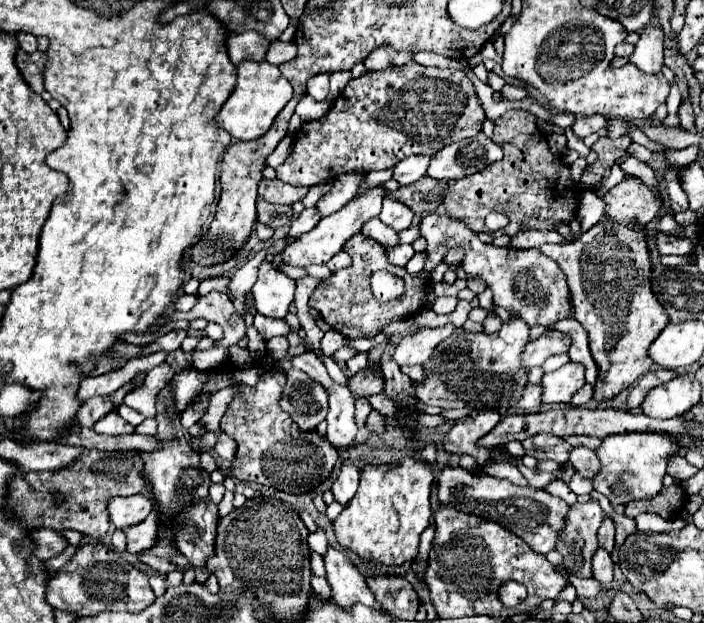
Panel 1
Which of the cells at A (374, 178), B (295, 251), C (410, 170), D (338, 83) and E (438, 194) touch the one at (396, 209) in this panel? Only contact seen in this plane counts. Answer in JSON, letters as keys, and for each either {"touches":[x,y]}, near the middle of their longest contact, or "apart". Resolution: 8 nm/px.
{"A":"apart","B":{"touches":[381,206]},"C":"apart","D":"apart","E":{"touches":[401,202]}}

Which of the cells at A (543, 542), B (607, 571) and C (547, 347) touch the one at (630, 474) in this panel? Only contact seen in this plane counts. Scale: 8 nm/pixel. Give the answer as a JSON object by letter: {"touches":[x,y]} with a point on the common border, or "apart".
{"A":"apart","B":"apart","C":"apart"}

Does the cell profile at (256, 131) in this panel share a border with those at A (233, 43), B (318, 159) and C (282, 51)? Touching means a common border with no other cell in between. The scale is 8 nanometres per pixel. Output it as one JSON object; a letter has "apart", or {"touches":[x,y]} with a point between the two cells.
{"A":{"touches":[251,60]},"B":"apart","C":{"touches":[270,62]}}

